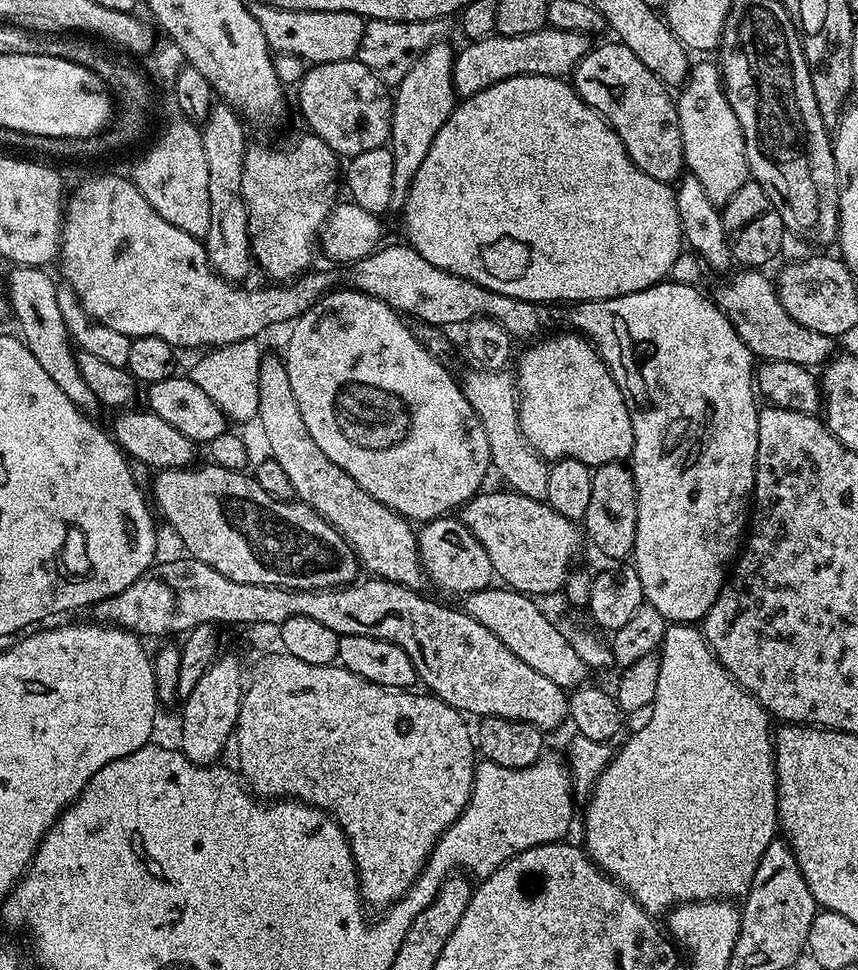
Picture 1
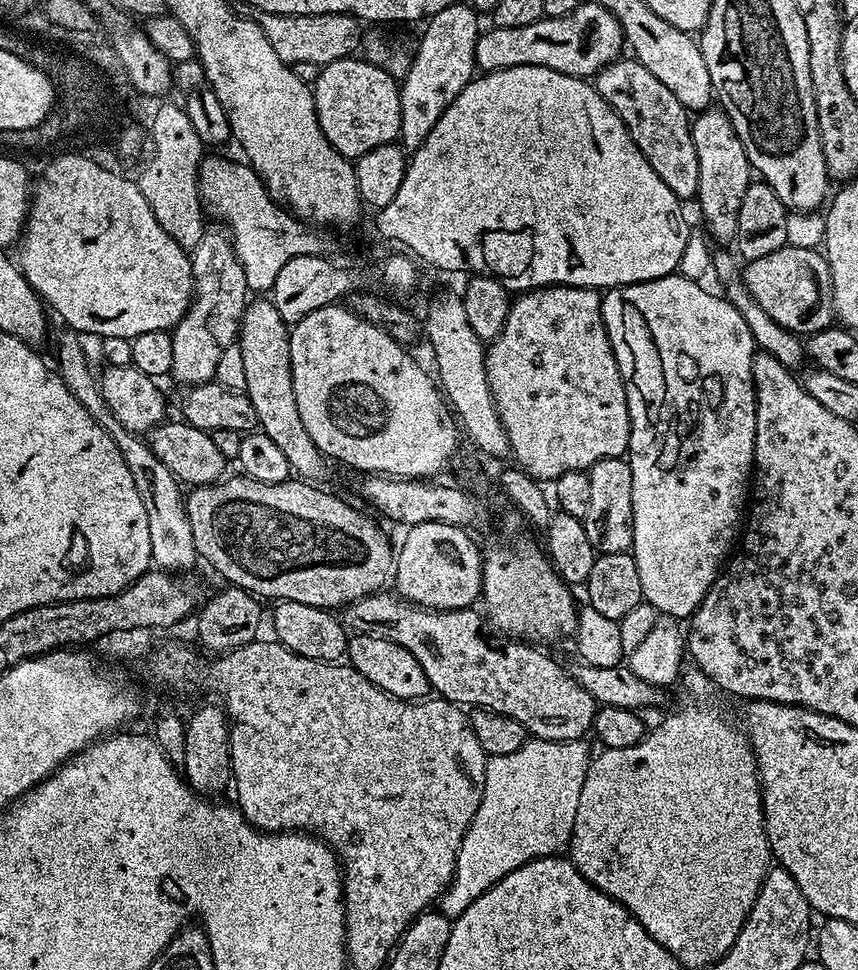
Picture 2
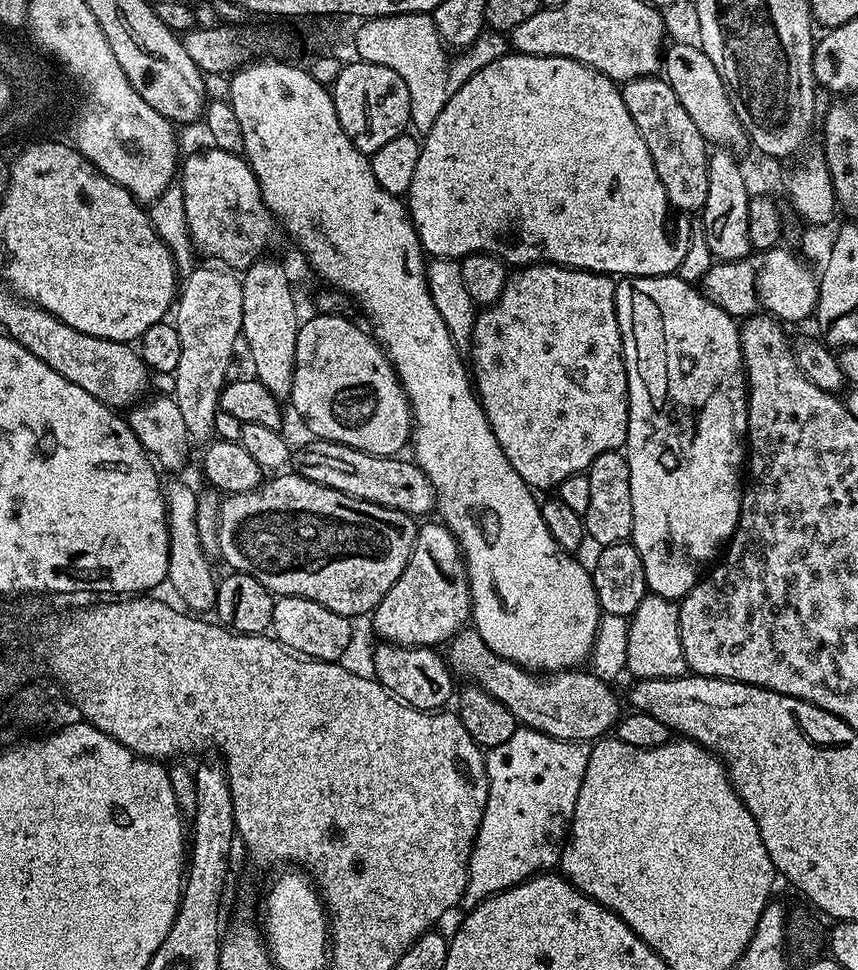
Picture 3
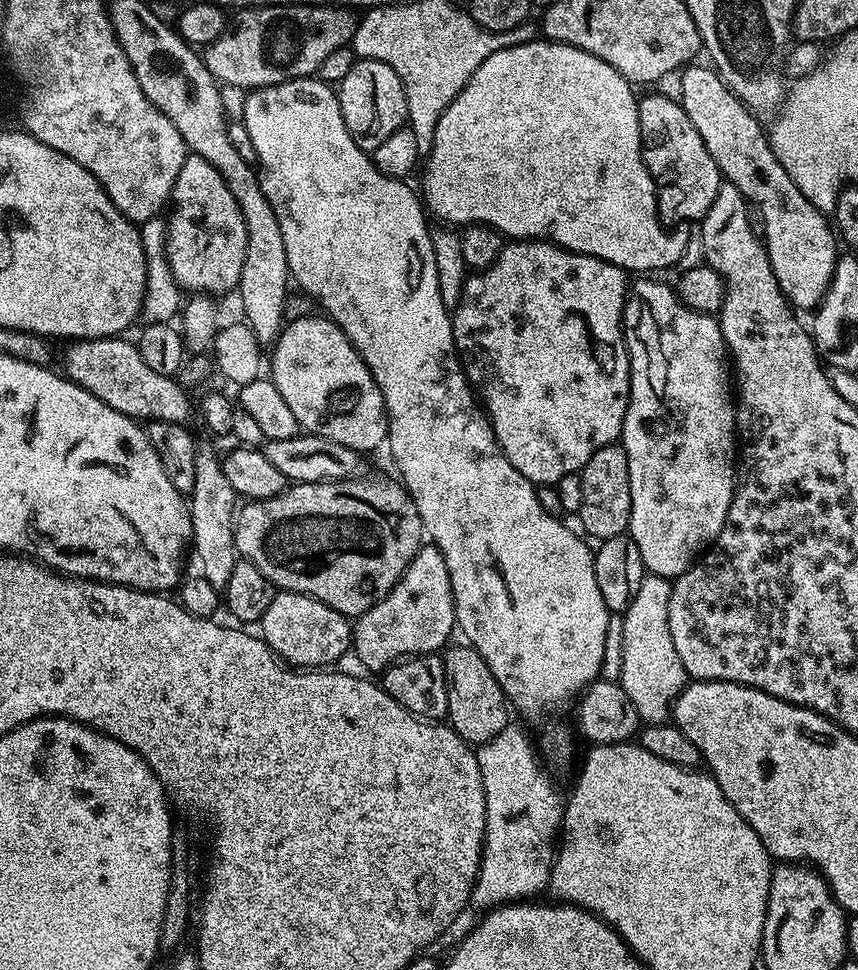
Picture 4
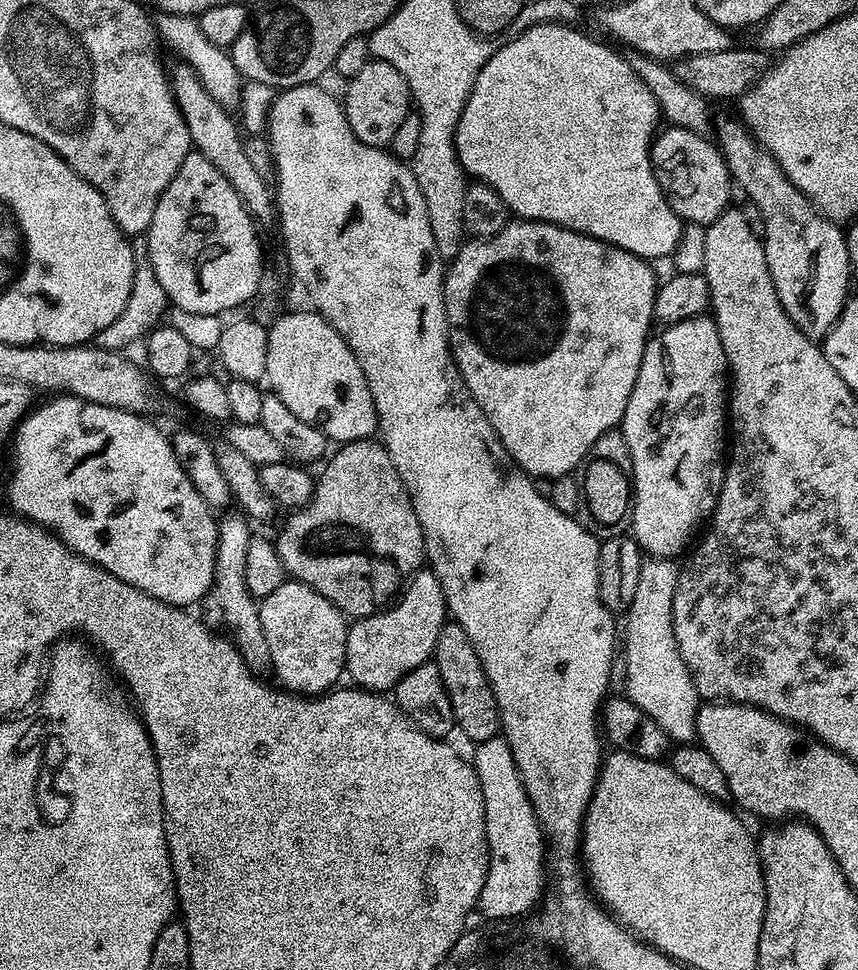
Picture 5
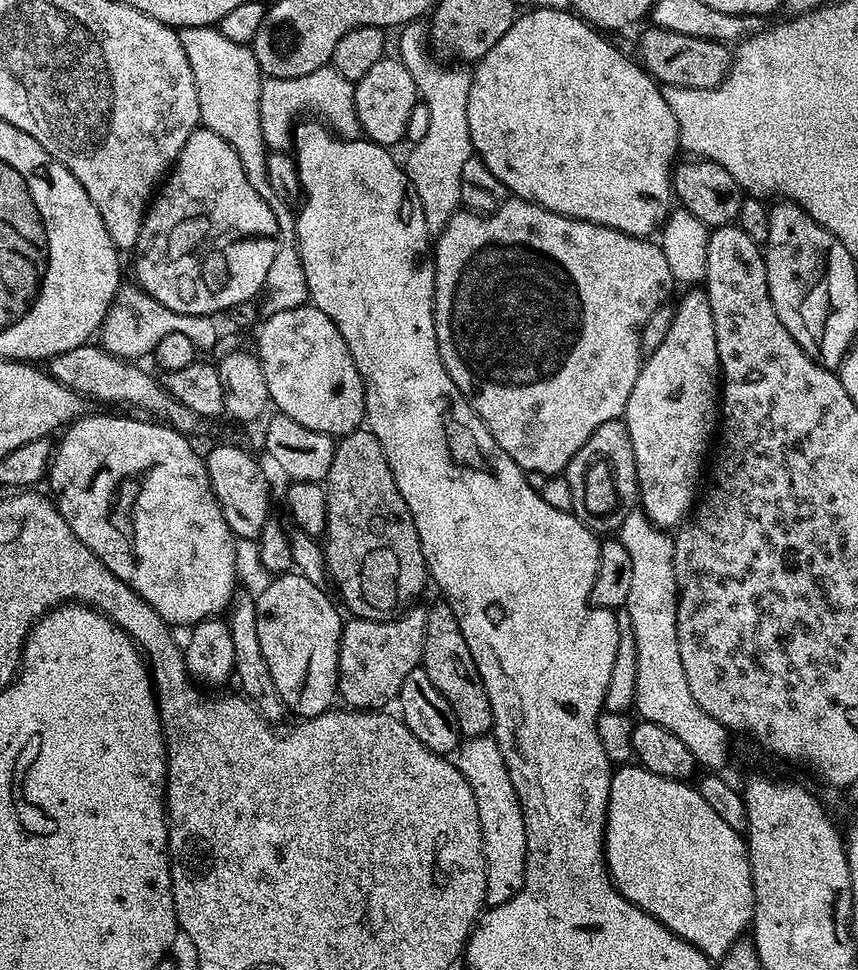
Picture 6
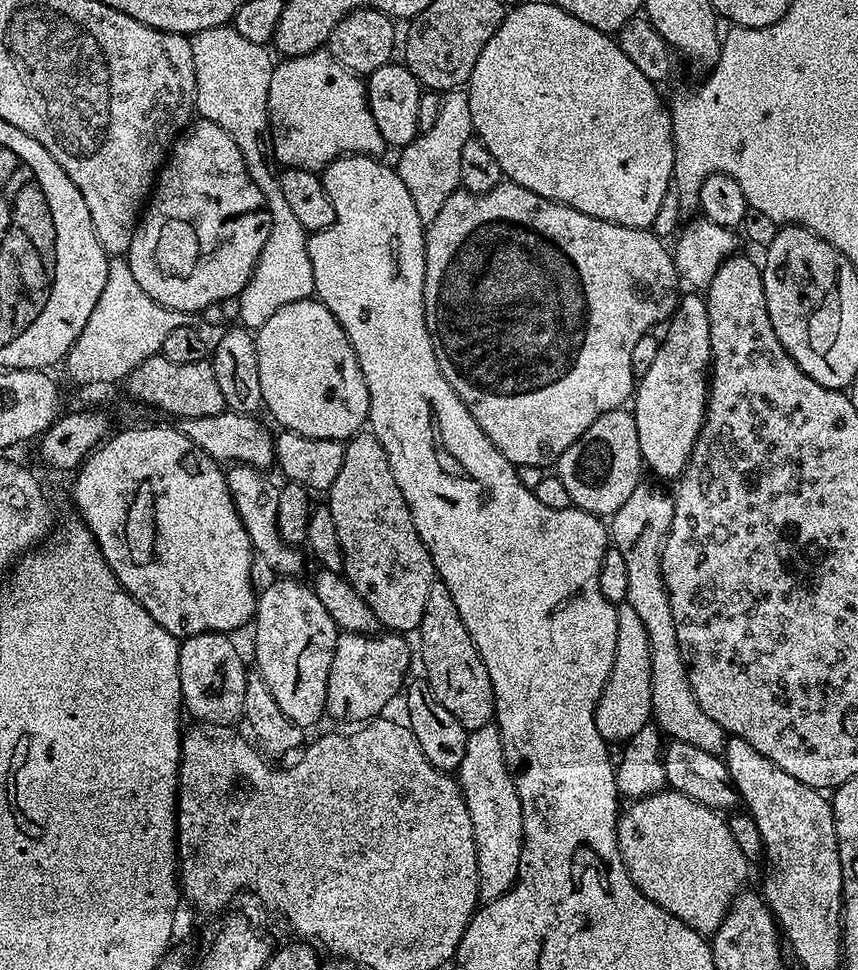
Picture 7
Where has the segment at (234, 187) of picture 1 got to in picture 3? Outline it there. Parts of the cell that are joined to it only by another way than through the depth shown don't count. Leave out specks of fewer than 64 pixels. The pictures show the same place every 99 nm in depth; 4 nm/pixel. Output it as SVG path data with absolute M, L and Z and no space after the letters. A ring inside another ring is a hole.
M216 262L205 263L205 268L193 267L183 277L178 299L174 304L174 323L178 330L178 343L182 346L182 355L178 357L178 366L171 377L171 395L178 402L178 411L186 421L186 430L193 441L208 442L214 436L214 418L220 404L220 392L229 379L228 367L232 364L232 355L242 333L242 286L241 277L233 269Z

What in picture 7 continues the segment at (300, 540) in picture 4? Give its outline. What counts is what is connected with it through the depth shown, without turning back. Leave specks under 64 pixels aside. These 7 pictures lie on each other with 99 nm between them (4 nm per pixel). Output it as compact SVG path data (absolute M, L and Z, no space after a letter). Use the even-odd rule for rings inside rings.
M361 430L344 444L342 470L338 470L338 478L334 478L326 499L326 507L330 514L334 514L334 526L338 526L338 542L344 555L342 575L350 582L350 586L354 586L354 590L358 590L358 594L362 594L362 602L374 610L377 621L383 627L384 624L388 627L385 629L396 634L415 633L426 610L426 598L430 598L432 581L437 579L436 568L414 526L406 498L402 498L398 482L394 482L386 450L382 450L382 442L378 442L372 431Z

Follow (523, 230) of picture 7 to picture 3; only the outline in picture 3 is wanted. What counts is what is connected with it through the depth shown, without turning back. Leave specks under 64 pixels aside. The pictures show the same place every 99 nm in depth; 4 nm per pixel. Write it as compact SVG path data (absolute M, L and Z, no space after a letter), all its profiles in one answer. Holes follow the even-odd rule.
M529 264L513 271L509 275L502 294L495 302L487 305L477 315L472 331L472 362L470 358L470 376L474 381L476 395L482 410L490 422L490 430L494 438L498 438L498 446L502 454L506 454L506 462L514 466L518 478L526 482L533 490L539 488L559 489L566 478L579 472L587 473L588 468L598 458L598 454L615 452L623 449L628 443L628 375L624 365L624 347L620 337L620 327L616 317L616 280L603 272L587 272L581 268L563 268L561 264Z

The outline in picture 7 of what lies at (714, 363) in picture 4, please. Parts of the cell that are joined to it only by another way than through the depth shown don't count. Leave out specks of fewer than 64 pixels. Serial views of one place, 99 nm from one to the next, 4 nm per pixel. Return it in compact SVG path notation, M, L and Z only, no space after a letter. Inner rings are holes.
M681 295L679 297L678 303L676 305L676 311L666 324L666 327L668 327L668 333L666 333L665 336L662 336L662 339L660 340L660 349L658 350L658 355L655 356L654 363L650 366L650 370L646 370L646 374L642 377L639 377L638 383L634 388L634 404L636 400L634 415L636 417L636 425L638 426L638 446L640 447L640 453L644 459L647 471L650 470L654 475L661 476L661 478L656 477L661 481L675 481L684 472L684 467L690 458L694 442L700 433L700 427L704 424L704 410L708 407L708 386L710 383L710 365L712 362L712 351L710 350L710 318L708 317L708 301L703 295L692 295L696 296Z

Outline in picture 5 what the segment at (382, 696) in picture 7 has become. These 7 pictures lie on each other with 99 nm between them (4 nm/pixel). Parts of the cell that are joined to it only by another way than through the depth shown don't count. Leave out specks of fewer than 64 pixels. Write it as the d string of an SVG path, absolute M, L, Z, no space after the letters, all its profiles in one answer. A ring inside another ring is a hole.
M430 570L417 571L395 603L381 611L375 612L372 616L361 616L353 619L348 624L346 658L344 659L347 679L352 679L349 681L355 687L377 694L384 694L389 690L395 689L396 683L406 674L410 674L410 670L414 670L420 664L427 664L433 659L436 643L438 642L438 634L445 622L446 605L442 594L442 586L438 582L438 578Z

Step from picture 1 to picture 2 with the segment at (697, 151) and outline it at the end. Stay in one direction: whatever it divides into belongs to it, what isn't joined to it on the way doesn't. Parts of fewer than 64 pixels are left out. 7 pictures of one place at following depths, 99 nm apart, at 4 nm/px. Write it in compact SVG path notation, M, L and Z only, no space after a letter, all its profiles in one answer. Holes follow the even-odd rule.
M709 106L692 120L692 137L698 150L698 190L700 212L704 215L707 235L717 245L728 246L737 239L739 207L743 195L754 176L754 169L748 163L744 143L738 138L728 115L716 106Z

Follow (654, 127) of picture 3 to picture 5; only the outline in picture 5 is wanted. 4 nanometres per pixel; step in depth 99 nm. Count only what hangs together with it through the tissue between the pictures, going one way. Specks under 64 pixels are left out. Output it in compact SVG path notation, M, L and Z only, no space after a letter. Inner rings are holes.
M661 127L652 141L652 168L656 171L656 181L660 183L670 210L674 210L681 221L707 226L713 224L733 203L734 181L728 172L723 152L711 139L703 140L702 137L700 132L691 132L685 128Z

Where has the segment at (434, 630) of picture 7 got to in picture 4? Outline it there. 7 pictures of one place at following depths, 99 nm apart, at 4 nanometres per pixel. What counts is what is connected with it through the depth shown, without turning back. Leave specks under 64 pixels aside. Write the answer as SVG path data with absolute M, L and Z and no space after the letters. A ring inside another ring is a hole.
M467 642L459 643L453 643L451 646L445 647L442 652L444 673L446 674L446 694L448 695L446 720L467 744L479 746L490 742L494 738L494 734L502 734L504 727L510 723L510 716L508 716L510 701L505 696L502 686L498 686L494 674L490 674L490 666L486 666L482 654L478 654L478 650L474 650L471 644Z

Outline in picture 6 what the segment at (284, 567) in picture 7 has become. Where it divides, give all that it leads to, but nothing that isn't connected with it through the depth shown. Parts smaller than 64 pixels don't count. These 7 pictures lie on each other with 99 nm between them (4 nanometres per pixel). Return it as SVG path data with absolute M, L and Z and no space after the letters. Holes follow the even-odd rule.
M216 444L204 456L204 465L214 490L214 498L230 526L232 535L241 541L259 541L260 532L270 518L268 512L268 476L254 457L236 444Z

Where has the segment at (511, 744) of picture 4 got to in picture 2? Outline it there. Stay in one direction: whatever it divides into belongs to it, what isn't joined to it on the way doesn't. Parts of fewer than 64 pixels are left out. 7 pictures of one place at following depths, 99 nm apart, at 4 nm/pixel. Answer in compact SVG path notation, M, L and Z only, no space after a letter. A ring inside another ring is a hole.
M529 738L514 754L488 757L482 802L462 838L456 872L446 893L447 899L452 899L453 913L466 910L474 898L482 898L490 886L502 882L506 874L514 874L518 866L567 849L572 841L582 782L586 782L586 770L593 757L588 743L587 739Z

